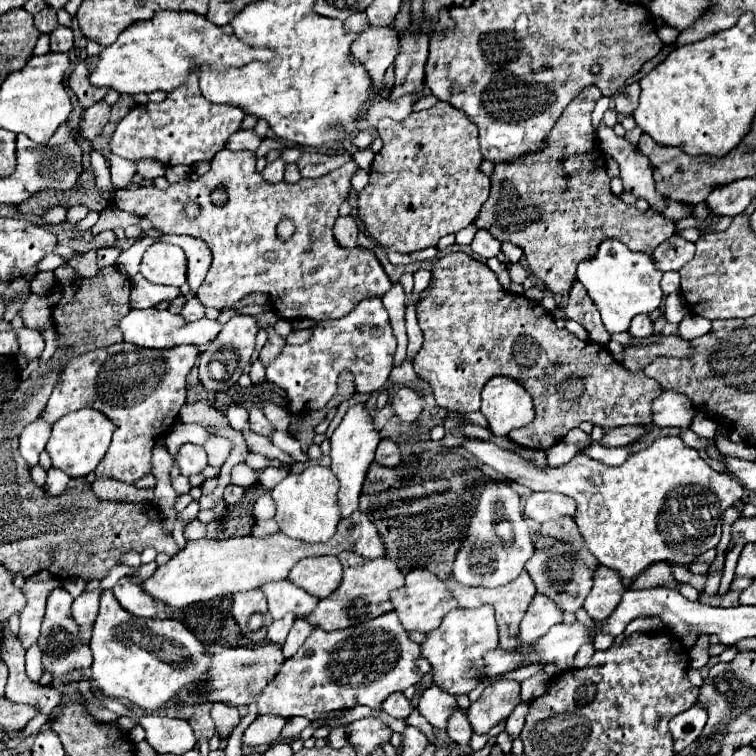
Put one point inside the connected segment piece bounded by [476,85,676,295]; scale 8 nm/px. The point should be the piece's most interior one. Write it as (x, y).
(557, 206)

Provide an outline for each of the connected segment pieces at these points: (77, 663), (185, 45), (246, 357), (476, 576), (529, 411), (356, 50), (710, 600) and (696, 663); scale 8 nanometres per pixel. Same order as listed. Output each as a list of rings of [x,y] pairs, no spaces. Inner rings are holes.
[[[54,589],[48,595],[46,603],[46,615],[42,621],[42,631],[38,639],[38,647],[42,651],[42,671],[50,673],[54,679],[60,679],[72,671],[82,671],[88,669],[92,663],[92,655],[88,645],[80,639],[80,627],[70,615],[70,605],[72,605],[72,595],[64,589]]]
[[[160,11],[148,21],[134,21],[112,45],[102,47],[88,81],[94,87],[110,87],[128,95],[152,93],[158,89],[170,93],[194,67],[202,67],[204,63],[214,69],[242,67],[254,59],[268,61],[272,59],[272,51],[240,43],[240,39],[226,35],[218,25],[210,23],[202,15],[188,11]]]
[[[234,315],[218,333],[218,337],[200,353],[200,385],[206,391],[222,391],[226,387],[236,385],[238,377],[244,373],[244,367],[250,363],[250,355],[254,351],[254,339],[256,339],[256,319],[252,315]]]
[[[486,479],[478,493],[478,509],[470,519],[468,529],[464,531],[460,549],[454,557],[454,569],[452,575],[462,585],[482,585],[482,587],[500,587],[504,583],[510,583],[520,575],[524,569],[524,563],[532,557],[532,535],[530,529],[520,513],[520,495],[512,489],[508,481],[494,481]],[[498,521],[512,521],[512,539],[504,541],[496,535],[496,523]]]
[[[492,377],[484,385],[480,411],[488,419],[490,431],[494,435],[508,435],[512,429],[520,429],[534,419],[534,405],[532,405],[530,395],[526,393],[524,387],[520,387],[520,383],[516,383],[514,379],[508,379],[508,377]]]
[[[370,27],[364,31],[364,41],[352,43],[352,55],[364,65],[376,87],[382,87],[382,77],[394,63],[398,49],[398,35],[392,27]]]
[[[728,591],[724,597],[708,597],[708,595],[700,595],[700,603],[706,605],[714,605],[714,607],[738,607],[738,591]]]
[[[700,635],[698,641],[696,641],[694,651],[690,653],[690,667],[700,669],[700,667],[704,667],[704,665],[708,663],[708,657],[710,657],[710,655],[708,655],[708,645],[710,645],[708,635]]]

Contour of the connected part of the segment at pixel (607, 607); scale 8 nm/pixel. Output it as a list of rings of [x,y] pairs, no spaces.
[[[602,565],[596,569],[592,583],[594,585],[584,601],[584,609],[592,619],[604,619],[604,615],[608,615],[608,611],[612,611],[612,607],[616,607],[616,603],[620,601],[620,595],[626,589],[624,589],[620,577],[616,575],[616,571],[602,567]]]

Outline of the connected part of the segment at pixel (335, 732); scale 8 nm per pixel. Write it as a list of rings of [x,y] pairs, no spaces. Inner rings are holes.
[[[338,725],[332,729],[332,733],[328,735],[328,743],[334,747],[334,749],[340,749],[344,745],[348,745],[348,733],[346,733],[346,727],[348,725]]]

